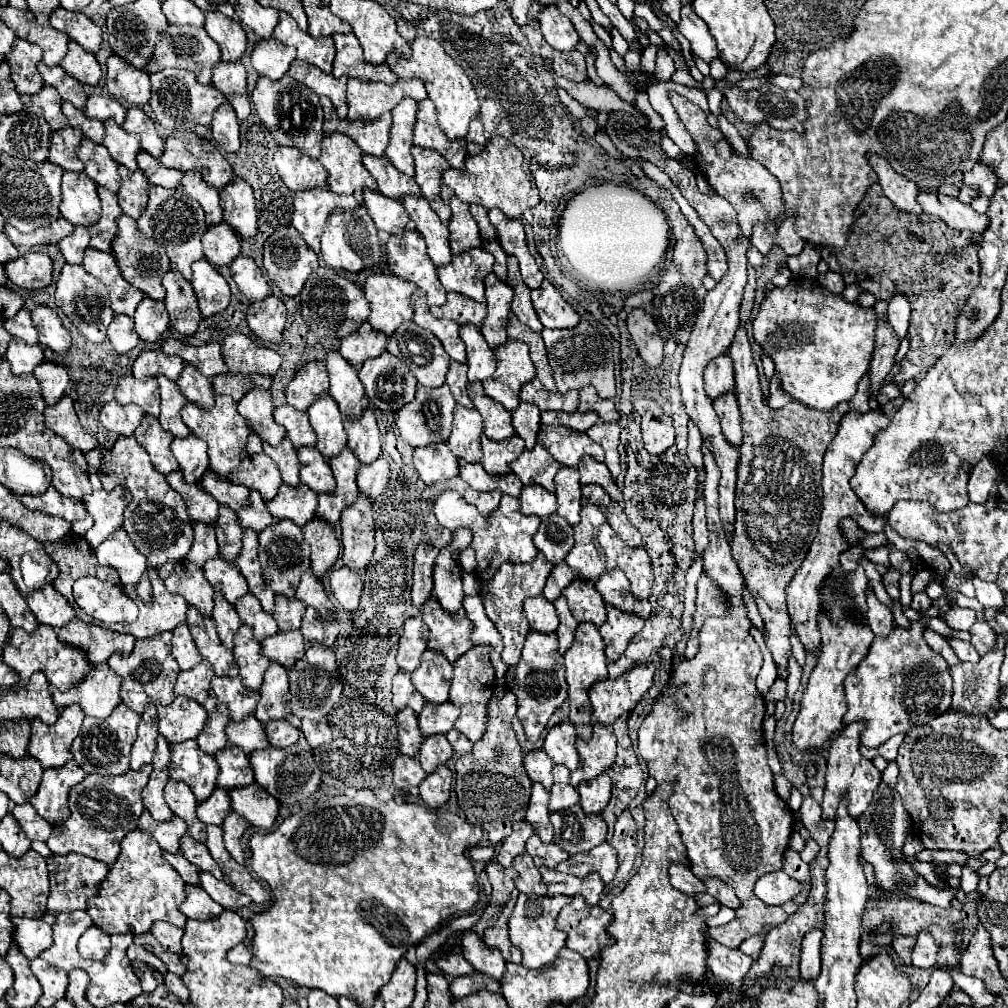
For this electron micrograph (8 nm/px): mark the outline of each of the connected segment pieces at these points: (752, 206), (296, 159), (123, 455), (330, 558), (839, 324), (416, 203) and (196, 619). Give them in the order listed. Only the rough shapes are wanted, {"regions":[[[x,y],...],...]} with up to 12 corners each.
{"regions":[[[678,93],[668,95],[694,137],[696,165],[736,211],[746,237],[776,221],[784,201],[752,157],[716,155],[720,129]],[[294,147],[274,165],[290,191],[326,185],[326,169]],[[134,435],[102,453],[108,491],[130,489],[122,527],[148,567],[178,563],[192,521]],[[310,519],[304,541],[312,571],[322,577],[336,563],[340,543],[324,519]],[[816,279],[768,291],[752,337],[784,393],[850,401],[874,309]],[[424,197],[402,199],[436,267],[450,263],[448,227]],[[188,607],[194,643],[218,677],[236,677],[238,665],[216,633],[212,617]]]}

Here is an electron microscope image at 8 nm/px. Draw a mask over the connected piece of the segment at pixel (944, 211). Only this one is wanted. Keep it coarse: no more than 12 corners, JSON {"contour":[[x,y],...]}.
{"contour":[[920,193],[924,213],[952,229],[982,233],[990,223],[956,197]]}

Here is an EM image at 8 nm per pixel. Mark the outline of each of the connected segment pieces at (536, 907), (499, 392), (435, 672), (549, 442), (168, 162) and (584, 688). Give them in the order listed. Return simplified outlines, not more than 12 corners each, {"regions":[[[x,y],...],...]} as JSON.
{"regions":[[[518,895],[510,941],[526,969],[550,965],[566,943],[556,929],[566,895]],[[522,341],[494,349],[498,367],[484,391],[508,411],[536,377]],[[428,649],[412,673],[416,691],[430,703],[446,703],[450,661]],[[542,425],[538,441],[558,463],[576,467],[584,455],[604,459],[586,433]],[[192,131],[168,135],[160,163],[196,169],[222,189],[234,179],[214,143]],[[580,623],[564,653],[570,721],[592,735],[588,689],[608,677],[594,623]]]}

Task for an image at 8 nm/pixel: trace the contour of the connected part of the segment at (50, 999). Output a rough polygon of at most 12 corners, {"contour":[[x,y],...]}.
{"contour":[[32,959],[42,997],[38,1005],[50,1007],[66,995],[68,973]]}

